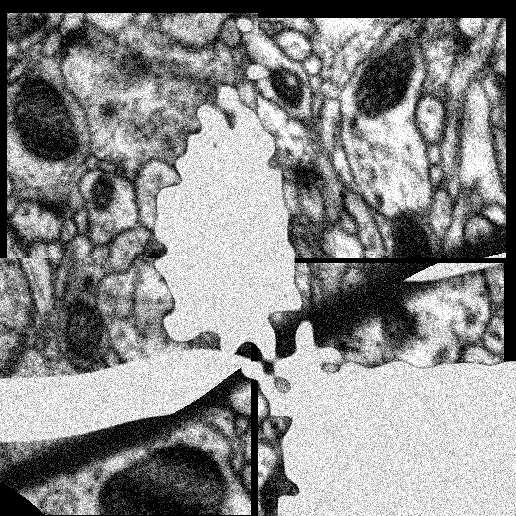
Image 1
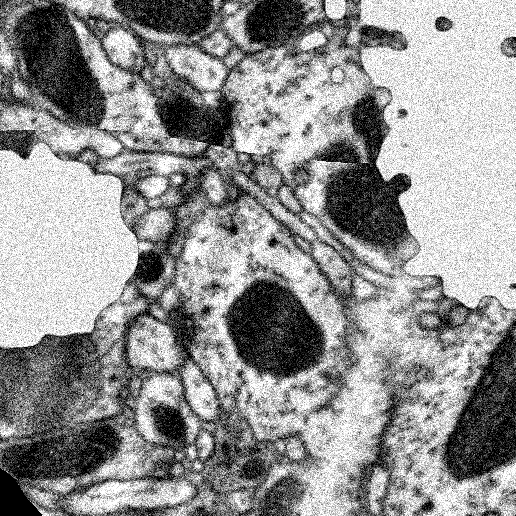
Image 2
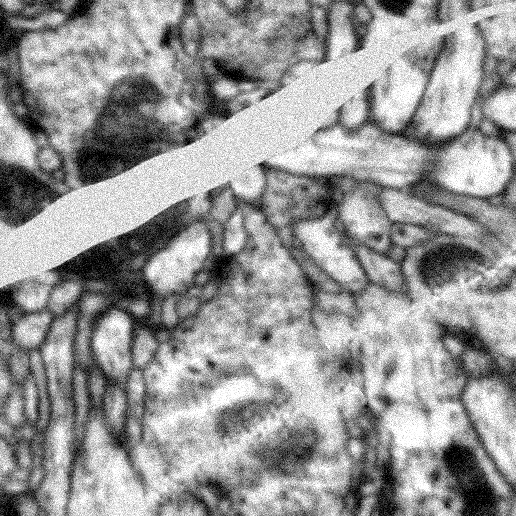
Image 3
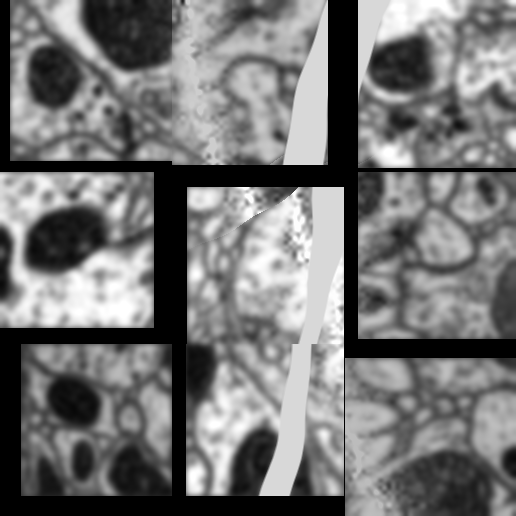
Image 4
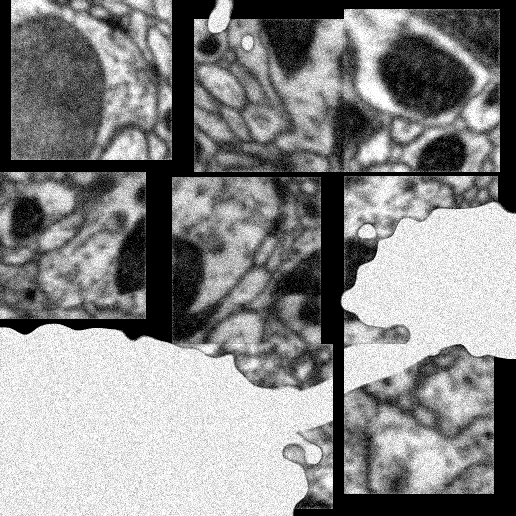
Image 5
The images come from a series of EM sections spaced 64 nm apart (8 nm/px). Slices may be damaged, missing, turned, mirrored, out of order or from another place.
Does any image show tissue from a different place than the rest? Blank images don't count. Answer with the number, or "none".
3

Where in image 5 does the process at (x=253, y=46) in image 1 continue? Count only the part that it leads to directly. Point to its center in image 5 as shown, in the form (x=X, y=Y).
(x=225, y=86)

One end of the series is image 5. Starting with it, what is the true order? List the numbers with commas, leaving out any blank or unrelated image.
5, 2, 4, 1

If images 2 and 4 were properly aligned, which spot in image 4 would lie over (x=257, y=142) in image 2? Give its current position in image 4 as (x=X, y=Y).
(x=132, y=309)

